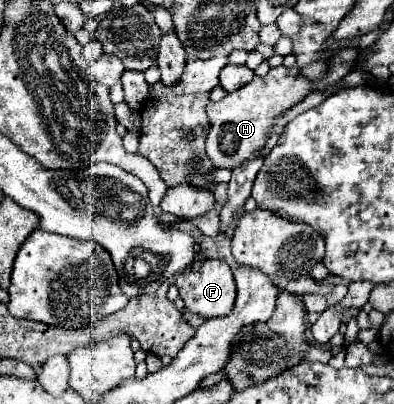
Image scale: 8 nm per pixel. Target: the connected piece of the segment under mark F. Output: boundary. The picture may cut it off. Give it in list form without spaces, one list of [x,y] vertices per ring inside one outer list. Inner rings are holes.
[[[206,259],[198,273],[180,273],[176,279],[176,287],[180,291],[180,299],[186,303],[186,309],[204,319],[226,317],[236,303],[236,283],[232,277],[232,269],[222,259]]]

